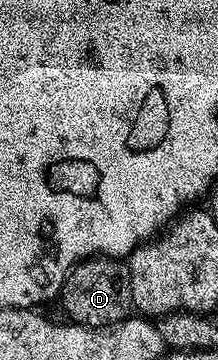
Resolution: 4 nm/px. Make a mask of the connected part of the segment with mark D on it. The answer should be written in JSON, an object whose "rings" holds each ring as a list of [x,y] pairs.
{"rings":[[[96,255],[79,262],[67,274],[63,284],[61,302],[63,301],[63,309],[71,316],[68,318],[74,324],[87,325],[91,329],[106,329],[107,326],[115,325],[132,316],[132,295],[133,287],[126,260]]]}

